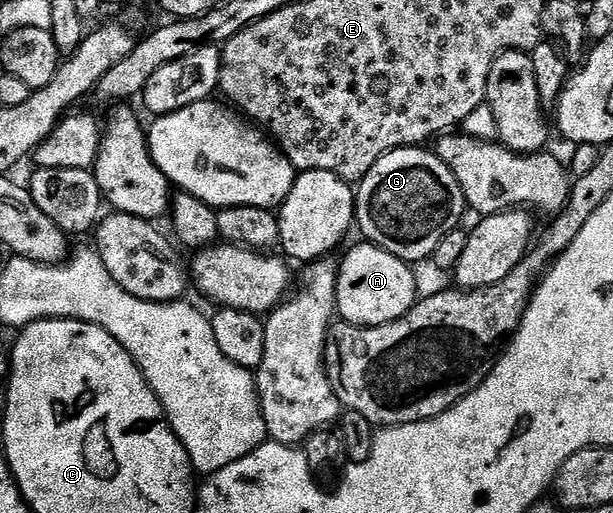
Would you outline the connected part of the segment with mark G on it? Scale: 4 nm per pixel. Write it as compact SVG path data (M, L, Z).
M410 147L408 149L396 149L391 151L387 155L383 155L375 163L375 167L371 167L371 171L367 171L367 175L362 177L359 184L355 189L355 225L361 233L366 242L371 245L377 245L380 249L385 249L391 255L398 257L400 261L408 261L410 263L416 263L424 259L432 258L435 247L439 247L439 242L443 239L443 235L451 235L451 231L455 231L462 224L461 216L467 213L467 206L465 203L465 196L463 191L459 187L459 183L455 179L455 175L450 171L444 163L441 162L441 158L437 156L436 152L430 151L425 147Z

